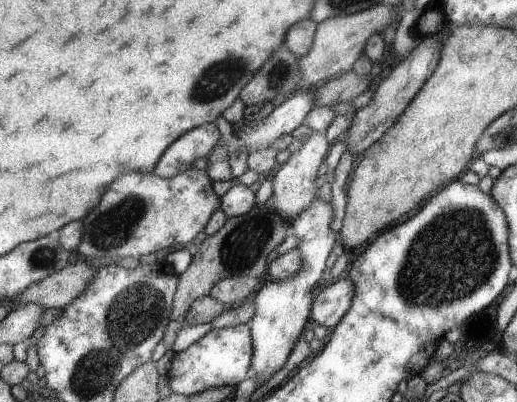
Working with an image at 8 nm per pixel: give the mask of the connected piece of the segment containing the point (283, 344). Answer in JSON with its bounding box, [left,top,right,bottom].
[249,199,338,381]

